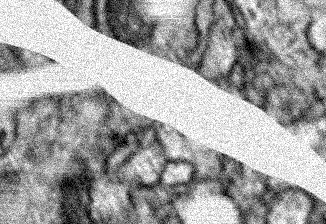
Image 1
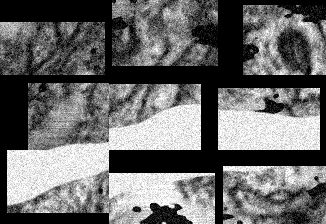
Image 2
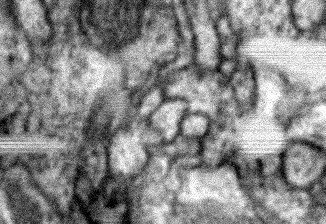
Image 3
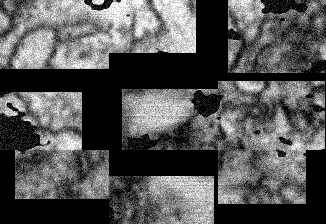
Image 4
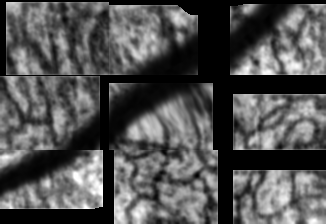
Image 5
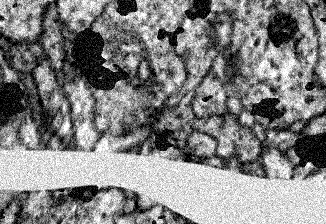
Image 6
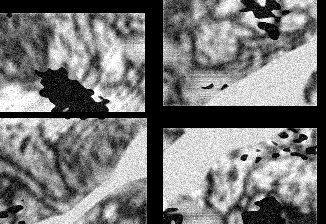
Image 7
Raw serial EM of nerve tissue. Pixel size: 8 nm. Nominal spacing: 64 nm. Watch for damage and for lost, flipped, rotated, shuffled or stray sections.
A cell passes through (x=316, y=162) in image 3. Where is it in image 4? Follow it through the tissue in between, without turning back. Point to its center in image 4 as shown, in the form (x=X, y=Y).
(x=32, y=58)

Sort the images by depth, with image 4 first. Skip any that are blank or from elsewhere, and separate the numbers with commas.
4, 2, 6, 5, 1, 7, 3

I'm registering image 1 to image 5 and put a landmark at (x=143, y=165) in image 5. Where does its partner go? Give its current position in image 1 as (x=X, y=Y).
(x=164, y=218)

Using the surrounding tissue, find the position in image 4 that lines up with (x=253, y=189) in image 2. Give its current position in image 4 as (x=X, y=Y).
(x=299, y=180)

